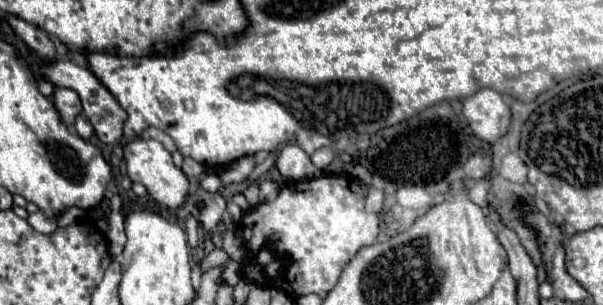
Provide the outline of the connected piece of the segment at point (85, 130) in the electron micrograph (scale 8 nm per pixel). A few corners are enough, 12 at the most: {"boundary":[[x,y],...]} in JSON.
{"boundary":[[84,114],[76,118],[74,128],[84,140],[94,134]]}

